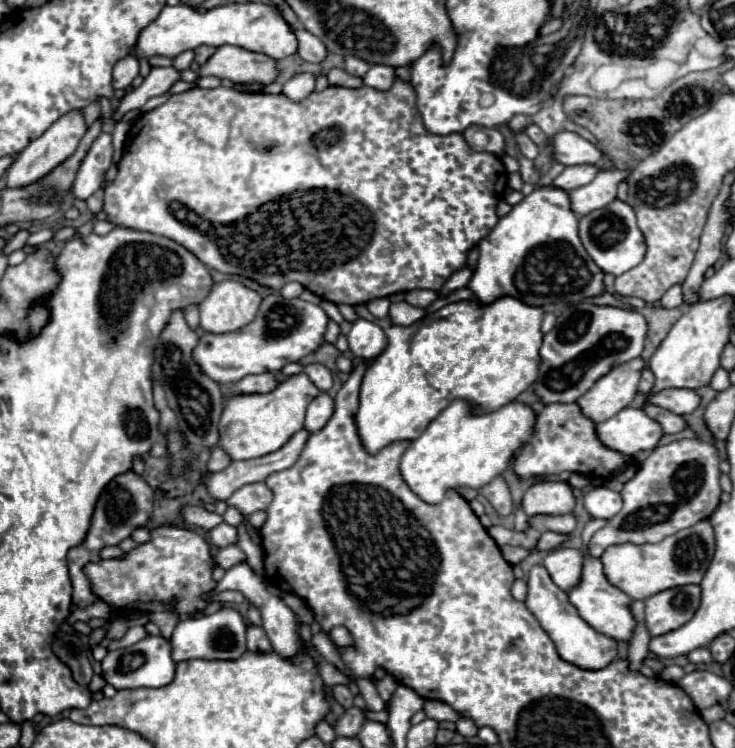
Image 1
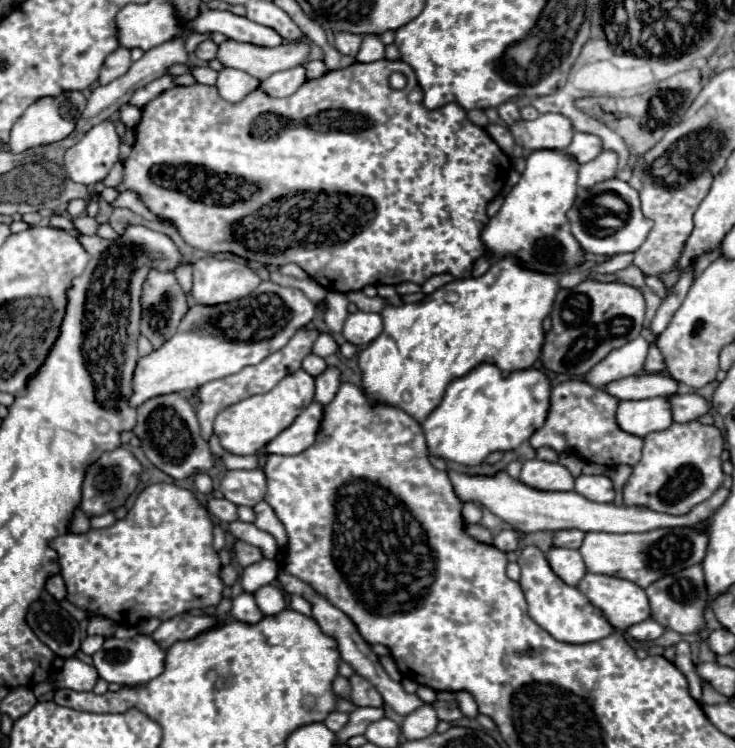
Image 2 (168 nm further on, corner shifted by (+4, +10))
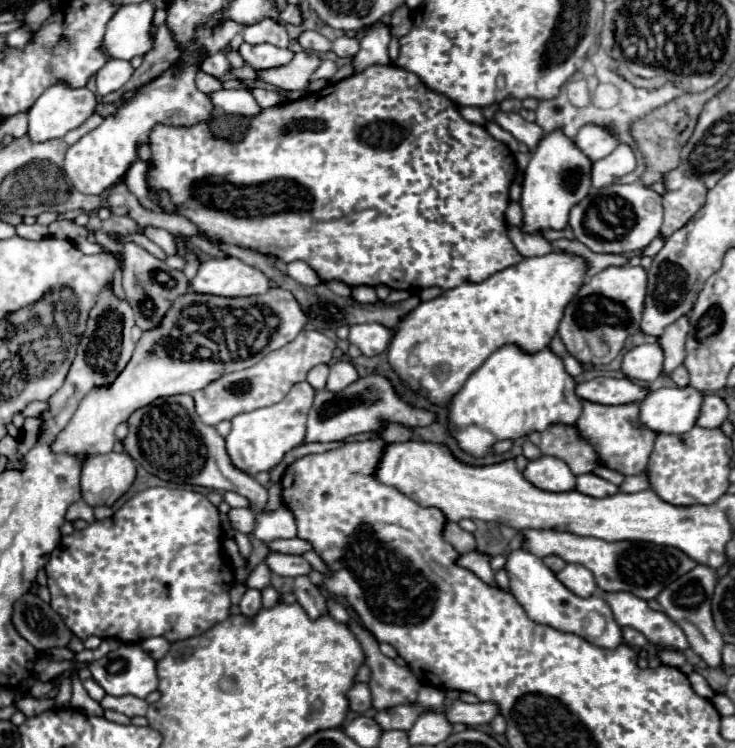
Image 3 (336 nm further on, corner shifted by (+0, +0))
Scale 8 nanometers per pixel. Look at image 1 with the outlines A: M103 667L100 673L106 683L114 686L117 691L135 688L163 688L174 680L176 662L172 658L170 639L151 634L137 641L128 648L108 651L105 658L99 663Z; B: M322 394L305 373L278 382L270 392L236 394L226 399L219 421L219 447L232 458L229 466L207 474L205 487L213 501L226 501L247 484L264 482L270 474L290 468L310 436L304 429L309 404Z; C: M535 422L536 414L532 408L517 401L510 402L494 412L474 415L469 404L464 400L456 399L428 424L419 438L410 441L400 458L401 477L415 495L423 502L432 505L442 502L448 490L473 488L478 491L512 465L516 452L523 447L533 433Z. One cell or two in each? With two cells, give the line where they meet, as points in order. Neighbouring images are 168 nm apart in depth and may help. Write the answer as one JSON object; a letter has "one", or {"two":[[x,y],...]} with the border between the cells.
{"A":"one","B":{"two":[[303,429],[299,429],[281,447],[274,451],[250,459],[232,460]]},"C":"one"}

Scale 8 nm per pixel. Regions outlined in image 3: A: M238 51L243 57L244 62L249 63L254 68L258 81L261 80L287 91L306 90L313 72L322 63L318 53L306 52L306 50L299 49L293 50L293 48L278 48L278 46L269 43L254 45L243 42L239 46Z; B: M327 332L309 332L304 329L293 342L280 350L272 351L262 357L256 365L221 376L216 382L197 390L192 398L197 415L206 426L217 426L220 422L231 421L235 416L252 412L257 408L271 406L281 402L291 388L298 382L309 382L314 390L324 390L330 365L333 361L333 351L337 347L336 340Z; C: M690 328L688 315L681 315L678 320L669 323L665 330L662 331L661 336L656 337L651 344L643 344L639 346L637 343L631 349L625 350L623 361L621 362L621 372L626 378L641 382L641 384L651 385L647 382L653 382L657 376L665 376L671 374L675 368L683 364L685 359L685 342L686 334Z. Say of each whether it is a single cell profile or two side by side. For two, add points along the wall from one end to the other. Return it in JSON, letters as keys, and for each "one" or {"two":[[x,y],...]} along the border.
{"A":{"two":[[295,50],[292,58],[282,65],[257,69],[255,71]]},"B":{"two":[[329,365],[326,363],[315,365],[306,374],[306,380]]},"C":{"two":[[654,340],[661,350],[663,375]]}}

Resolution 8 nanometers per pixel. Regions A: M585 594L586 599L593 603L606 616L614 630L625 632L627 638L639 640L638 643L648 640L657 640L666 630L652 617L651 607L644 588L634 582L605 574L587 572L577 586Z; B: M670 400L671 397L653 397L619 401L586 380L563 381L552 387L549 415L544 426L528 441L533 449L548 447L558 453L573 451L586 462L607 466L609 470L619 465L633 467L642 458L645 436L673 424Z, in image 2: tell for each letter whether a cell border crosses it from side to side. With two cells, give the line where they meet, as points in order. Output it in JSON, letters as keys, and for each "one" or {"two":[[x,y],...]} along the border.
{"A":{"two":[[651,617],[633,623],[625,632]]},"B":{"two":[[619,401],[615,413],[617,423],[626,431],[643,439]]}}

